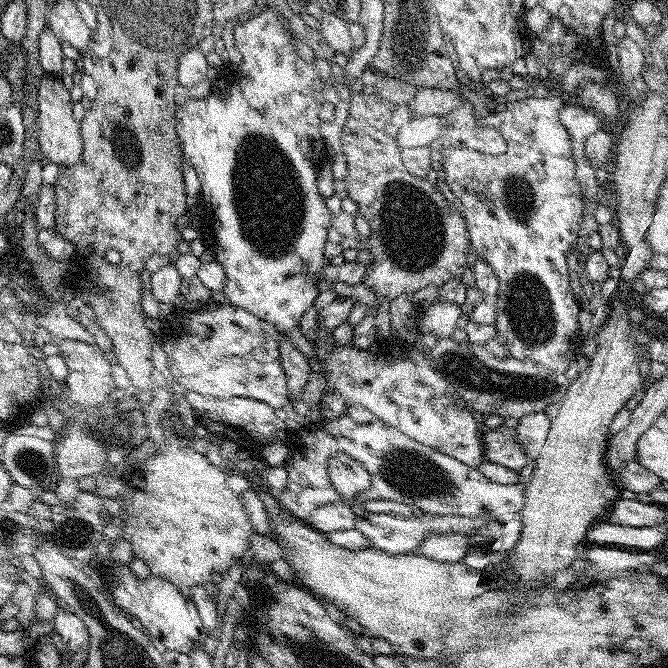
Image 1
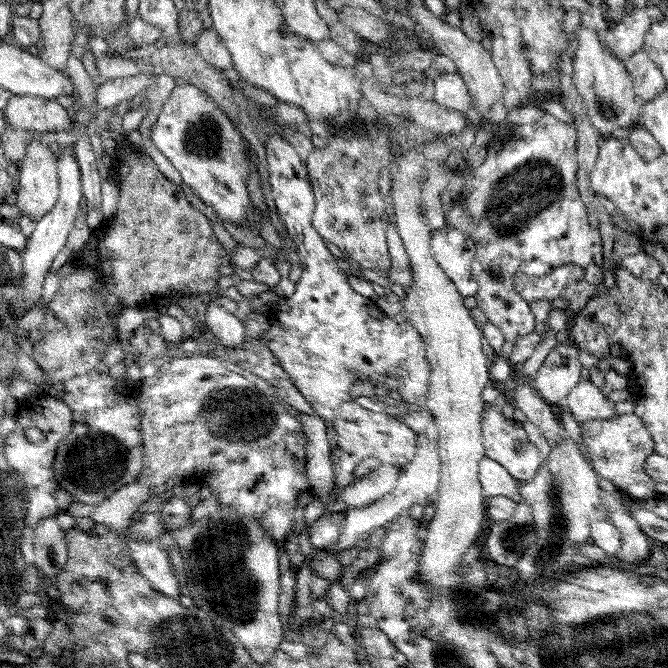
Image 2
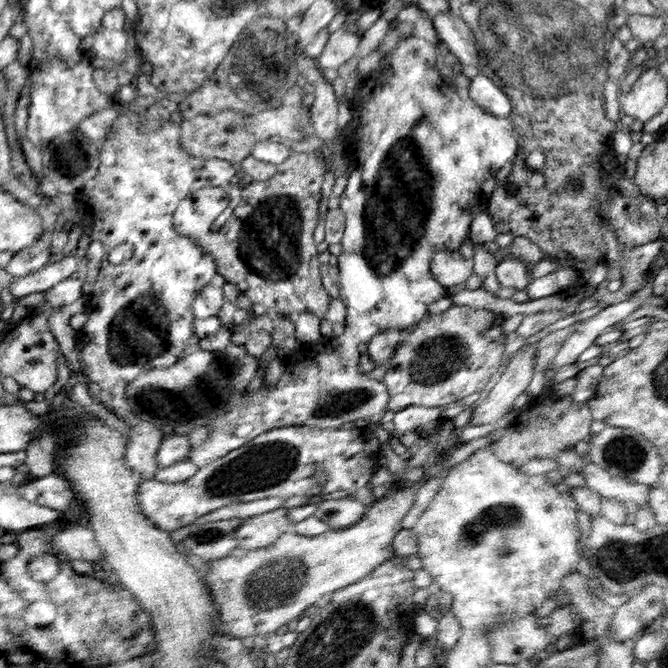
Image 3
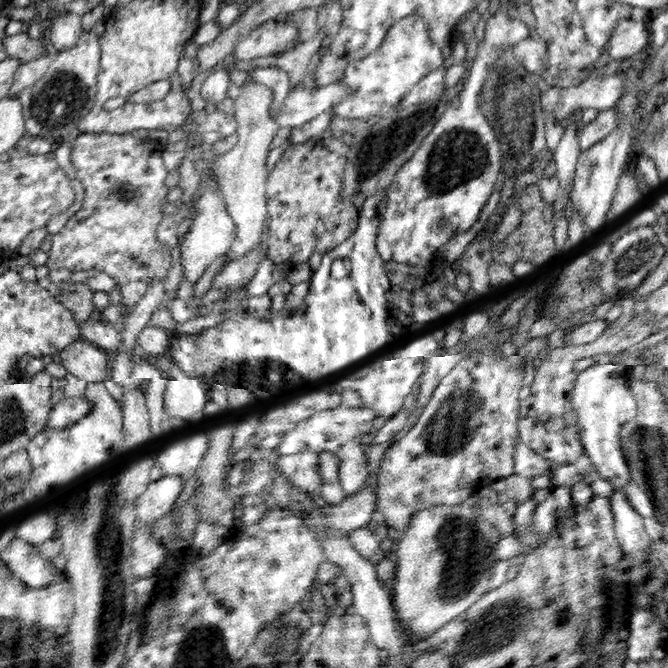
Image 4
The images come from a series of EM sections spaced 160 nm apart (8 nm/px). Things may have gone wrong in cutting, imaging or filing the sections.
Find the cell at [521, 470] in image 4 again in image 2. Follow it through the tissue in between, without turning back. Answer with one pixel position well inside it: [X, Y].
[115, 511]

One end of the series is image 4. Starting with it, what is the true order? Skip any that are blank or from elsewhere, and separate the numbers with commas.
4, 2, 1, 3

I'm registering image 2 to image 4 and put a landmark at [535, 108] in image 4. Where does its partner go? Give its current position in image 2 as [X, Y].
[128, 96]

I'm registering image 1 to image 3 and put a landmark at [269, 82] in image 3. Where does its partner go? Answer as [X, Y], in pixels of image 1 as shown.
[402, 69]

